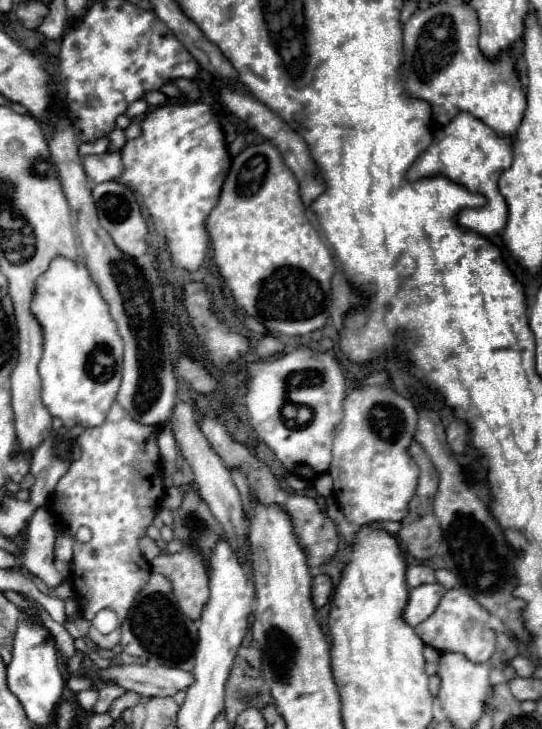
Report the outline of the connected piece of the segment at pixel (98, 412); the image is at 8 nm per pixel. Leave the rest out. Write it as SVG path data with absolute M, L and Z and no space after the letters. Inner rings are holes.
M55 256L47 272L35 282L31 312L43 330L39 376L45 408L51 416L61 418L67 428L103 424L121 384L123 340L87 266Z

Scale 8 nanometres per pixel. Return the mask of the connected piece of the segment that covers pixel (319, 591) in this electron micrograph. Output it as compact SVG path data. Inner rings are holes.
M317 574L313 578L313 586L311 586L311 598L315 600L315 608L325 606L329 602L329 598L331 598L331 592L333 592L333 584L331 584L329 576Z

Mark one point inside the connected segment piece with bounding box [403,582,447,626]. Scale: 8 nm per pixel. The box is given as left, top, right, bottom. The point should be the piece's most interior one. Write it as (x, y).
(422, 602)

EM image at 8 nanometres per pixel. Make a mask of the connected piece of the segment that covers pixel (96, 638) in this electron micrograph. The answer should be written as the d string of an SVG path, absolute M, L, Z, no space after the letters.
M91 628L89 638L91 638L97 646L101 646L101 648L113 648L113 646L117 646L117 644L119 644L119 632L101 634L101 632L97 632L95 628Z

